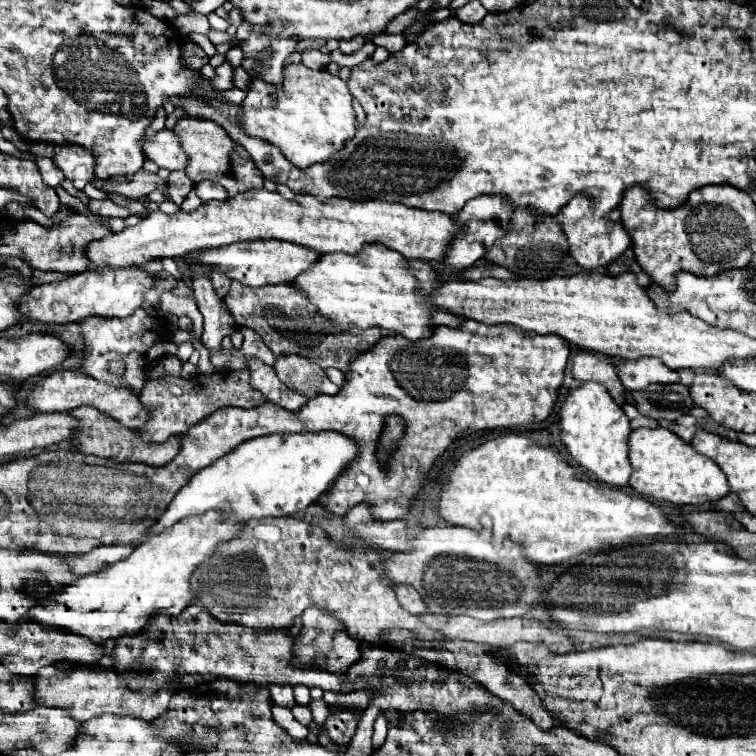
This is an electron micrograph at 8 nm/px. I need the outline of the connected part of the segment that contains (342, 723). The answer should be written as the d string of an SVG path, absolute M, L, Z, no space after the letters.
M340 709L336 715L330 715L326 719L328 735L336 745L348 745L356 733L356 725L358 725L356 715L348 709Z

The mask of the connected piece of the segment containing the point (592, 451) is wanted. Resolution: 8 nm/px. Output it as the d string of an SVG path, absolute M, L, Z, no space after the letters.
M584 383L582 387L570 391L568 399L560 407L560 429L562 443L568 447L570 455L578 465L592 471L598 481L612 487L626 487L632 475L632 465L628 457L628 437L632 433L630 419L620 405L610 399L610 393L602 383Z

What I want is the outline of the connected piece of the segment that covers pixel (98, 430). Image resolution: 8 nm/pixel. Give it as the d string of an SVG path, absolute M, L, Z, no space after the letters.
M78 407L78 409L72 409L70 413L80 421L80 427L76 431L76 439L78 439L76 449L82 453L98 455L98 457L112 457L116 461L138 461L152 467L162 467L170 463L174 455L178 455L180 451L182 437L178 435L170 437L164 443L148 443L130 427L122 427L122 423L118 423L116 419L110 419L110 415L102 415L96 407Z

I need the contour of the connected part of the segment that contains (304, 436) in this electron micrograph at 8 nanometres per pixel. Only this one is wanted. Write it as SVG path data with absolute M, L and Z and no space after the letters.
M320 431L320 433L276 433L266 437L254 437L250 441L244 441L234 451L212 463L210 467L198 471L172 499L168 509L158 517L156 527L152 527L150 535L168 525L178 523L184 517L202 515L210 509L220 509L226 517L234 517L236 521L250 521L260 517L284 517L294 515L298 511L304 511L308 505L316 503L320 495L324 495L334 481L340 477L346 465L358 457L358 443L350 441L348 435L342 435L338 431Z

